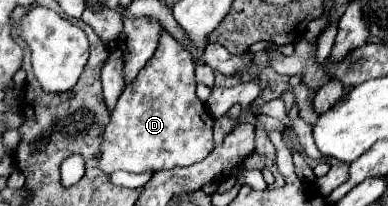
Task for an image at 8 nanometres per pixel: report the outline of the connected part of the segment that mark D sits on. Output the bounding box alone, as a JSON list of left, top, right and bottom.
[99,29,215,175]

